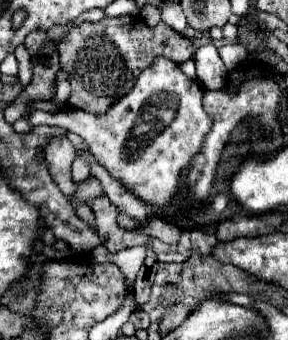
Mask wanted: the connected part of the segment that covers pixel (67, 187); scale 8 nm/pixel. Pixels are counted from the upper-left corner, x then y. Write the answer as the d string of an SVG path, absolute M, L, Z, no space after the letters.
M65 137L53 139L47 145L47 161L49 161L49 171L51 177L57 181L59 189L71 199L75 211L79 215L83 215L83 219L87 219L89 223L93 223L93 211L77 199L77 183L71 179L71 163L77 157L77 149L73 147L71 141L65 141Z

